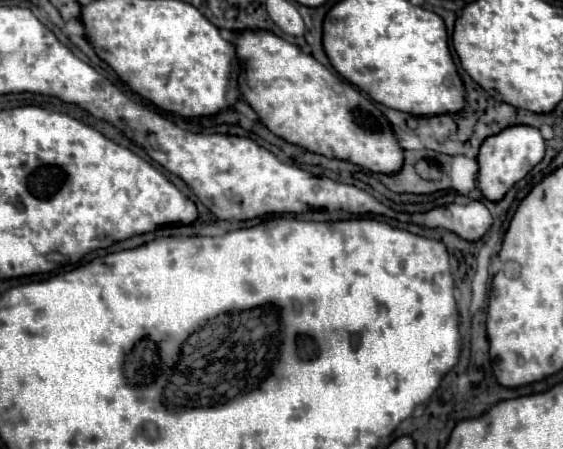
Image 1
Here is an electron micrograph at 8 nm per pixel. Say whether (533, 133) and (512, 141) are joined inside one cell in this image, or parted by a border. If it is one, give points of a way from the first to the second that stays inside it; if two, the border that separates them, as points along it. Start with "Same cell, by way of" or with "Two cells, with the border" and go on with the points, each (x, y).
Same cell, by way of (523, 140)

